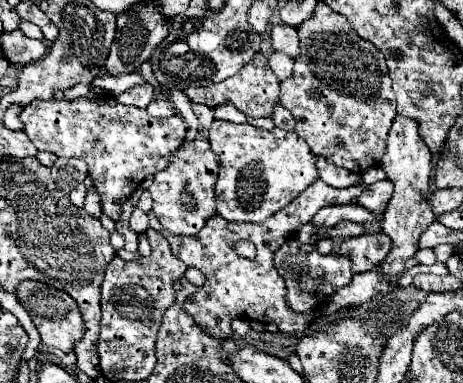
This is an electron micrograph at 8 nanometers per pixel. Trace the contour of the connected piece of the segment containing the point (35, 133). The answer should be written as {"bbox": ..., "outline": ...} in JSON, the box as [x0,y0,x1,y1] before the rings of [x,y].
{"bbox":[20,93,186,223],"outline":[[[110,93],[74,101],[38,99],[22,109],[20,121],[38,151],[50,151],[58,157],[80,157],[88,163],[88,173],[102,199],[102,211],[116,223],[120,221],[122,205],[130,193],[136,191],[148,175],[162,171],[172,161],[174,151],[182,145],[186,135],[186,125],[178,115],[154,119],[146,109],[118,103]]]}

